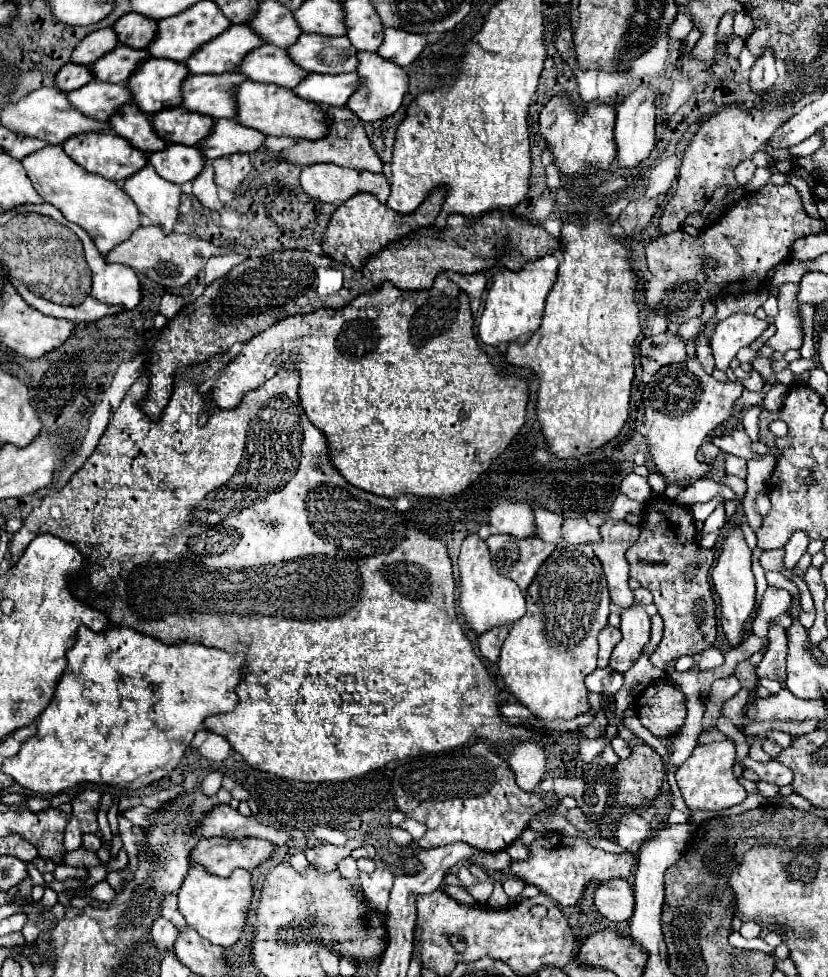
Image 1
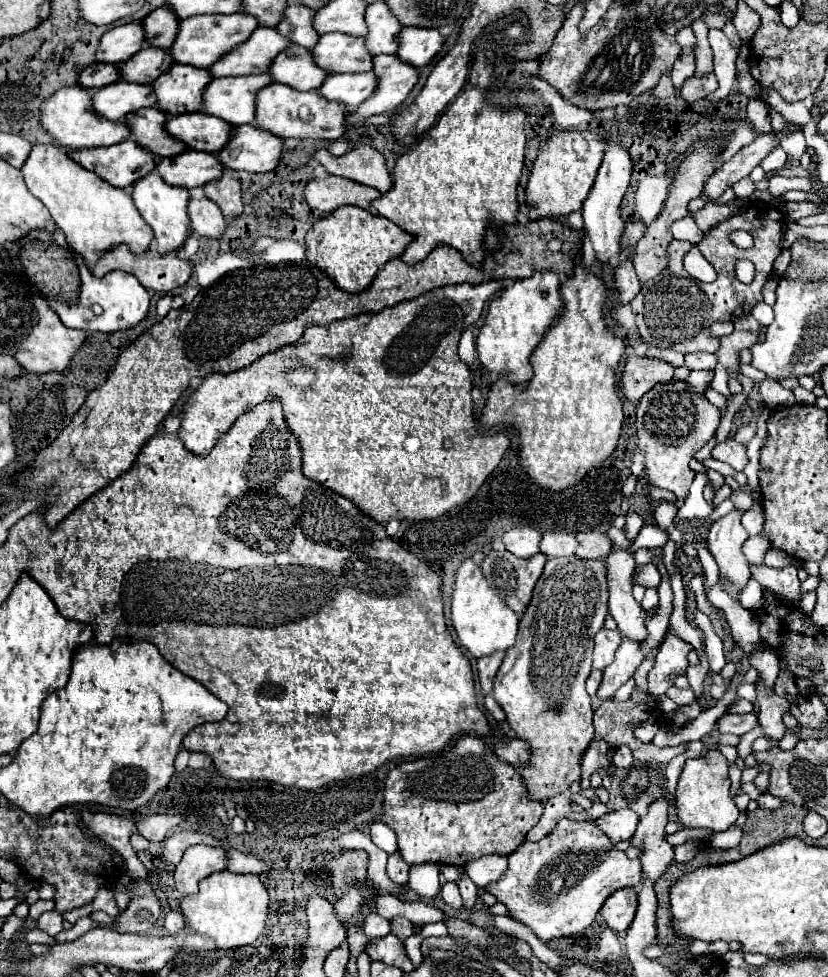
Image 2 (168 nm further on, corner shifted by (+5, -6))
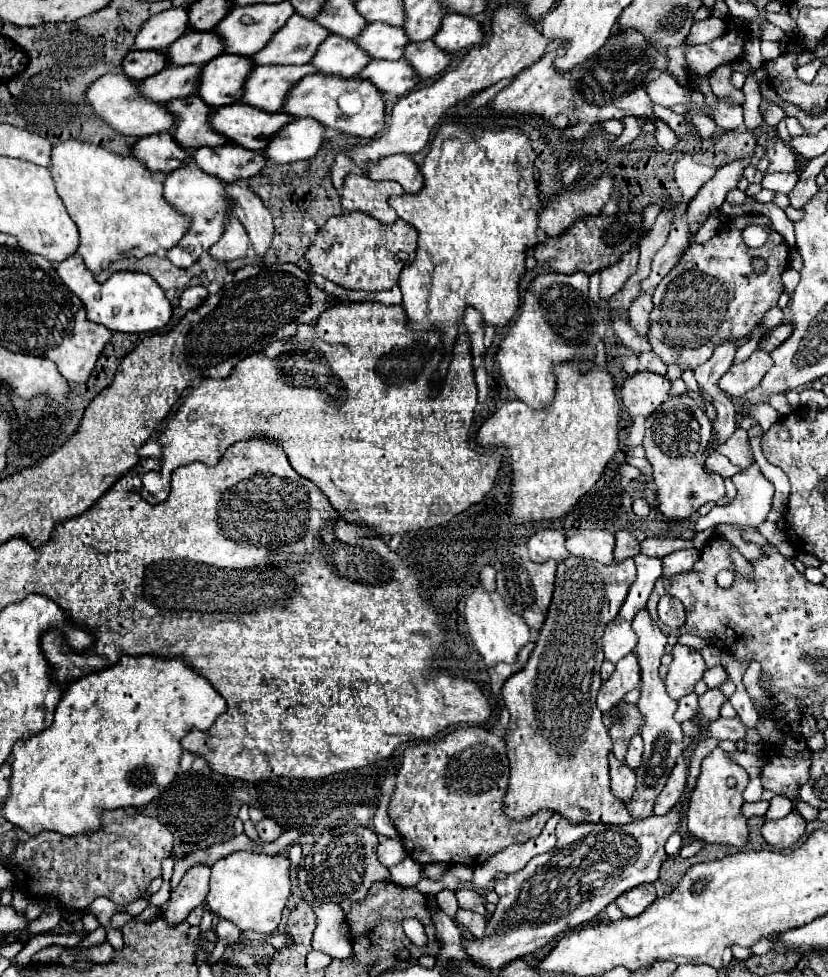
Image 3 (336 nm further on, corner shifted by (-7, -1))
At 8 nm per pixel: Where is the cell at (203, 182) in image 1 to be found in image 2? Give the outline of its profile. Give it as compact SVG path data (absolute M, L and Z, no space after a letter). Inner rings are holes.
M206 198L190 200L188 212L190 212L190 220L192 220L192 230L196 234L214 238L214 240L222 238L222 234L226 230L226 222L224 222L224 216L220 214L220 208L214 202L208 202Z

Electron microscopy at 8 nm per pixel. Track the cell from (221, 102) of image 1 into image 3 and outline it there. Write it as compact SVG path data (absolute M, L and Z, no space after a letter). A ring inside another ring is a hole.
M264 65L254 67L244 81L242 87L242 103L268 111L278 113L282 109L282 101L288 93L288 87L300 81L302 77L314 73L312 65Z

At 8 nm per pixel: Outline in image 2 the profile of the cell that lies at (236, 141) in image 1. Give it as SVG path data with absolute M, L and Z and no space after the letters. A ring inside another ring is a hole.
M254 124L236 126L230 142L218 152L226 168L246 172L272 172L282 160L284 138L258 130Z

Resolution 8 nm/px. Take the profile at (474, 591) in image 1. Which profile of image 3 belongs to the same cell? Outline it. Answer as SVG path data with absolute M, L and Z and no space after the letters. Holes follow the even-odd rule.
M476 585L476 589L466 599L466 625L474 647L484 657L488 667L500 661L512 663L518 651L530 641L530 629L528 625L524 625L524 619L512 613L508 605L504 605L504 599L498 591L486 591L482 585Z

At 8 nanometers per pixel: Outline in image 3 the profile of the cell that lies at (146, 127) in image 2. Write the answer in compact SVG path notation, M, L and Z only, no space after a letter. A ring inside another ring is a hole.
M200 97L174 99L166 103L168 113L176 119L172 127L172 137L182 149L198 149L198 147L216 147L224 145L226 137L218 135L208 125L208 105Z

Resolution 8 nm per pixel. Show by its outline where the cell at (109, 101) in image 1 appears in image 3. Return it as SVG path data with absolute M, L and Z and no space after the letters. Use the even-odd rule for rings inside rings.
M184 65L184 67L164 67L160 73L146 77L138 83L142 97L154 103L168 103L178 97L188 97L196 91L196 81L200 77L202 65Z

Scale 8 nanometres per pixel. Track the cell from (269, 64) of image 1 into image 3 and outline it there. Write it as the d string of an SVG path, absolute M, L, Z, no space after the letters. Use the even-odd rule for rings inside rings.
M330 35L316 51L316 57L312 57L310 65L314 65L322 75L338 75L342 79L350 79L358 75L368 61L368 55L350 39Z

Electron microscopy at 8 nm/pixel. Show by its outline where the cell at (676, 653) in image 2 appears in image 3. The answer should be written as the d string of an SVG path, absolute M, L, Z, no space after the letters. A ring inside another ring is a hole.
M674 645L672 663L668 665L668 677L666 677L666 691L672 699L680 699L688 693L692 693L696 681L702 679L702 673L706 671L704 659L698 651L686 645Z

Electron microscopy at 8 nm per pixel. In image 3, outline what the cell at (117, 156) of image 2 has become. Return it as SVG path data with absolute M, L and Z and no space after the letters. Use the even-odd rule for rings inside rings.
M156 133L142 137L130 147L130 153L152 173L174 171L182 167L182 163L190 155L188 151L180 149L180 145L176 145L170 133Z

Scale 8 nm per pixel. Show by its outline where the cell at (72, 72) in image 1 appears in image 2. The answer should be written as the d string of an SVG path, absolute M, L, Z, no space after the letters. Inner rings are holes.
M96 62L86 70L82 70L80 74L80 86L86 86L86 88L102 88L116 80L120 80L120 68L104 62Z

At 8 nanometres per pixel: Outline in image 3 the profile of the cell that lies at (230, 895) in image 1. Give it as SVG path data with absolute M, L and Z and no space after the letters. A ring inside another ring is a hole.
M236 851L212 865L206 905L210 907L212 915L232 921L242 933L254 931L270 935L278 927L282 909L290 895L288 867L290 863L284 853L258 855L250 851Z

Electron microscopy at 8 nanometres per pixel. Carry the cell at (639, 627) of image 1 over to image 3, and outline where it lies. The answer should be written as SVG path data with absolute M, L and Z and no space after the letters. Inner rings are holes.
M628 653L620 663L616 663L616 671L608 681L602 683L598 691L598 707L602 713L608 713L614 705L618 705L628 691L640 685L640 663L636 661L636 653Z

